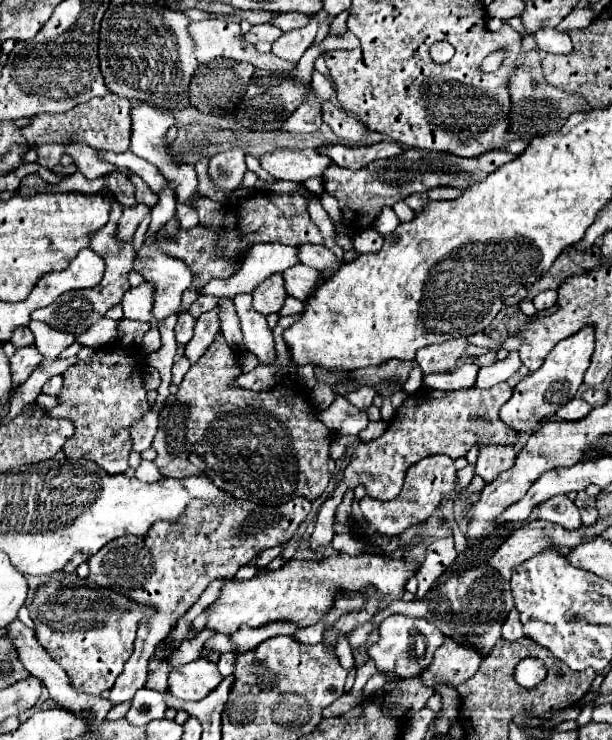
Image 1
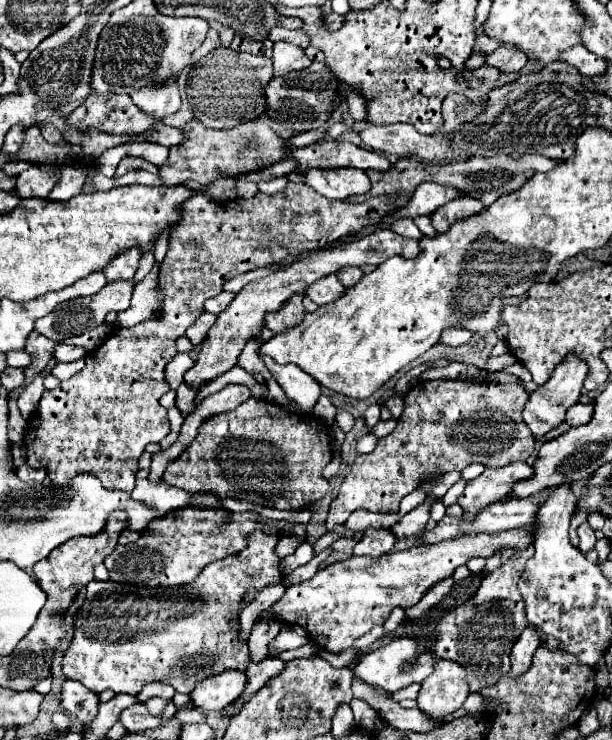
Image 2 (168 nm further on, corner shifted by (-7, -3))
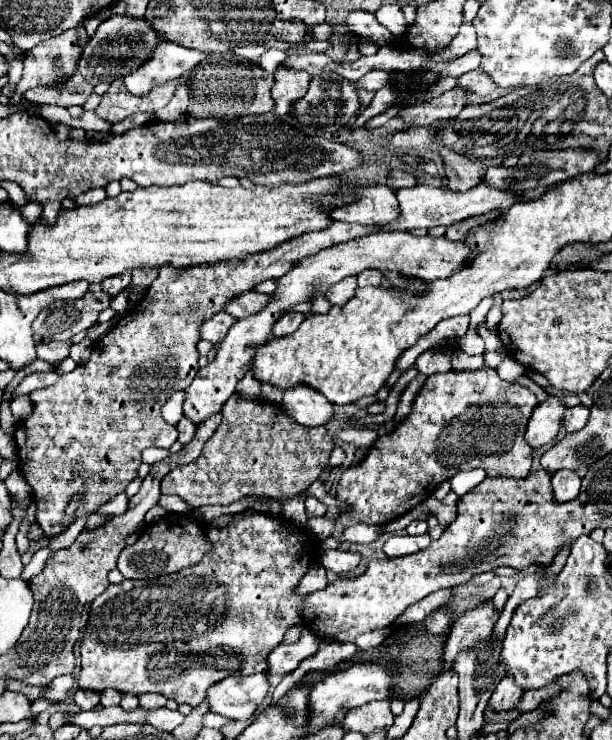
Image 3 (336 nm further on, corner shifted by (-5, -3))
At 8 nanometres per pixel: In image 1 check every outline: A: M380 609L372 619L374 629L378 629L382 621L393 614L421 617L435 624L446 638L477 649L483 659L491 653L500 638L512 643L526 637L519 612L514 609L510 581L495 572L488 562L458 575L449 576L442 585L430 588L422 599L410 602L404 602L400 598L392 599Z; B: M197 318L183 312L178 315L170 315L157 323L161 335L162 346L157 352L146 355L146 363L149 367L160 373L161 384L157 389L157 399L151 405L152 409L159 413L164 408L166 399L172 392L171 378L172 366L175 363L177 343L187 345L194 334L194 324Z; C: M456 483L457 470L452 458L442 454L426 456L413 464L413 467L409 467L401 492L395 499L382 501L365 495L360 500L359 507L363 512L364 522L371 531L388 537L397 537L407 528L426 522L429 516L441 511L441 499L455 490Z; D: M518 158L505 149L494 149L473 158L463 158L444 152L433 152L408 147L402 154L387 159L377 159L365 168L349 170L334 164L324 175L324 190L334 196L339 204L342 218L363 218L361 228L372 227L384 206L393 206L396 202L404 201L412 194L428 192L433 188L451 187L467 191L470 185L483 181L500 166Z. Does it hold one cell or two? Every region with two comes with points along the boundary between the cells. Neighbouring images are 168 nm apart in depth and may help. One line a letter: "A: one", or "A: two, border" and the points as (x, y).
A: two, border (514, 609), (504, 619), (501, 627), (502, 636)
B: two, border (178, 315), (173, 329), (174, 338), (178, 342)
C: one
D: one

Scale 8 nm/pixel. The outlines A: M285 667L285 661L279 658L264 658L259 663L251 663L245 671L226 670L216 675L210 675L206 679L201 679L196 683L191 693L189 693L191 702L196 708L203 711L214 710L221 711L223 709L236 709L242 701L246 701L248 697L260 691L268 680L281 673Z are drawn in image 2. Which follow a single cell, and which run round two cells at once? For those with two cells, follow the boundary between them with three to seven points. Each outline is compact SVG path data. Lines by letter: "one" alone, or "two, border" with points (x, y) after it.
A: two, border (243, 671), (245, 679), (242, 692), (236, 700), (225, 708)

